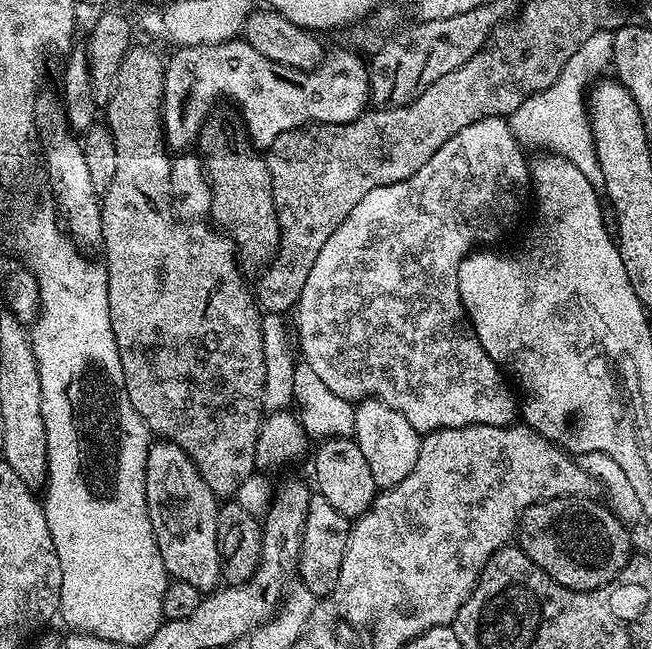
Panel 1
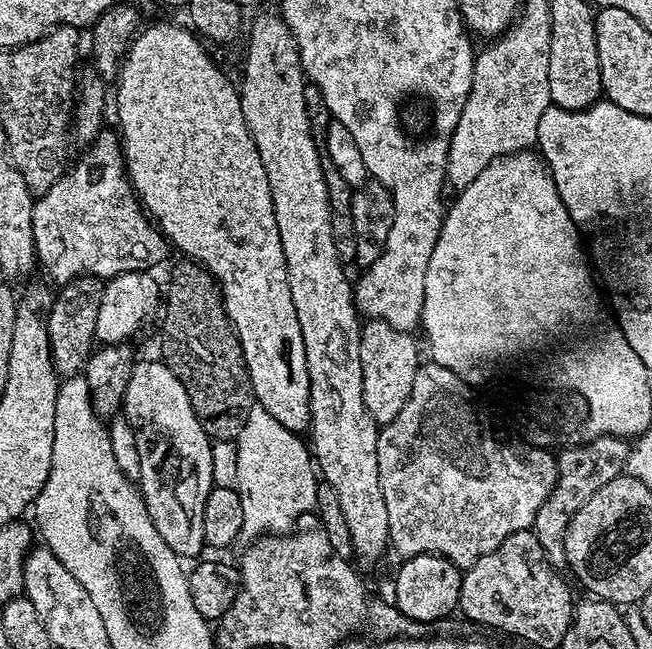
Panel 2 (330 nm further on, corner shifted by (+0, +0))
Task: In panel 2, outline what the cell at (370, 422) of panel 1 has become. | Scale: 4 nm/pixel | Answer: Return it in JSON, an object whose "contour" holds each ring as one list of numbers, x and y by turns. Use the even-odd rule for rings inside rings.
{"contour":[[368,320,360,330,360,357,362,358,362,402,366,402,366,410,370,418,378,426,383,426,394,422,398,414,402,411,402,406,406,406,406,398,410,398,410,390,414,387,414,374,418,374,422,363,422,348,416,345,417,337,411,332,394,330,390,322,385,320]]}

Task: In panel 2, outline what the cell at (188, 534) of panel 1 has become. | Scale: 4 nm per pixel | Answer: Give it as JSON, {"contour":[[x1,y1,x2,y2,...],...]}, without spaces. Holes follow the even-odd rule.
{"contour":[[159,358,144,360,141,364,140,361,133,363,132,377,124,391,122,415,128,419,128,425,134,430,134,438,138,438,138,458,142,462,138,491,146,502,146,510,154,522,154,530,162,534,162,542,166,542,166,546,170,546,176,556,199,557,199,552,206,548,202,534,202,510,214,487,210,470,212,440,206,434,198,414,194,414,194,406,190,406,190,394,186,394,186,386,178,382,178,378]]}

